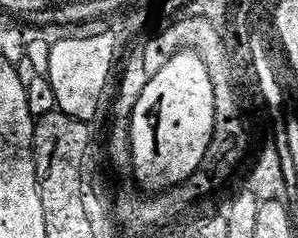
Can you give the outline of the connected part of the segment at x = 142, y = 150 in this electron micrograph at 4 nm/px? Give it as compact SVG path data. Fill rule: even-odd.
M192 48L168 54L163 67L159 67L142 87L139 103L135 103L135 111L129 120L131 147L128 154L131 158L131 173L137 176L136 184L149 191L162 191L185 181L199 167L207 151L213 123L213 83L203 59Z

